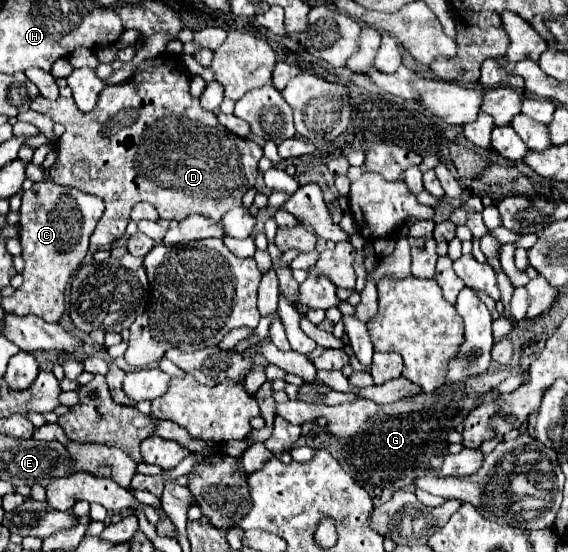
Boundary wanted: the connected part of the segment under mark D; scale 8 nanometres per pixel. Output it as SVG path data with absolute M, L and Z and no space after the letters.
M168 58L168 60L160 60L160 64L154 66L150 72L136 72L136 76L132 76L132 78L130 78L128 82L124 82L124 84L106 86L106 88L102 90L100 98L98 98L96 110L92 110L92 112L88 112L88 114L82 114L82 112L76 108L76 104L74 104L72 98L48 100L48 98L44 98L44 96L36 96L36 98L32 100L32 110L38 110L38 112L50 116L54 122L64 124L64 128L66 128L66 132L64 132L64 134L58 138L58 142L56 142L56 154L58 154L58 158L56 158L54 166L50 168L50 178L52 178L52 182L56 182L56 184L60 184L60 186L72 186L72 188L76 188L76 190L80 190L80 192L98 196L98 198L102 198L102 200L106 202L104 222L98 222L98 226L96 226L92 238L90 238L90 244L92 244L92 246L110 246L112 242L116 242L116 240L124 234L124 230L126 230L126 222L130 220L130 210L132 210L132 206L134 206L136 202L140 202L140 200L152 202L152 206L156 206L158 214L160 214L162 218L166 218L166 220L174 220L174 218L176 218L176 220L184 220L184 218L190 216L190 214L200 214L200 216L210 216L214 222L220 222L222 214L228 212L228 210L234 208L234 206L240 206L240 204L242 204L242 196L254 186L254 180L256 180L256 176L258 176L258 160L262 158L262 148L260 148L258 144L254 144L252 140L248 140L248 138L238 138L236 134L232 134L230 130L226 130L224 126L220 126L218 120L216 120L216 116L212 116L210 112L204 112L204 110L200 108L200 100L198 100L198 98L192 98L190 92L188 92L188 88L190 88L188 72L186 72L182 66L180 66L180 70L178 70L176 62Z

